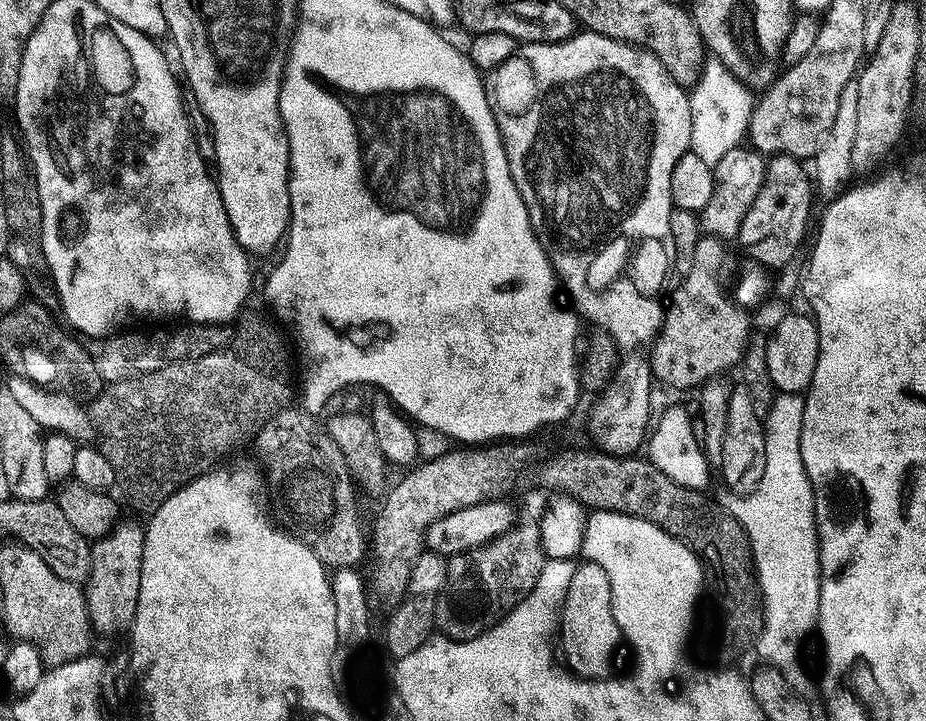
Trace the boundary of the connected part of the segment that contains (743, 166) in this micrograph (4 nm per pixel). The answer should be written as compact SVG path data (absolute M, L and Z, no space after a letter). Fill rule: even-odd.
M739 146L727 151L722 160L714 165L714 194L710 196L710 202L706 202L703 212L699 213L701 229L707 235L718 236L725 242L735 241L740 235L742 220L754 206L755 199L764 186L767 170L765 153L757 152L751 146Z

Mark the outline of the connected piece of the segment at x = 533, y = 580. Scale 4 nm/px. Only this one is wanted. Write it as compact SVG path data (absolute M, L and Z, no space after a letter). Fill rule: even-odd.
M517 523L508 532L480 548L470 549L463 555L447 561L447 591L436 600L436 628L449 640L469 640L497 624L508 612L534 590L542 574L546 557L539 523Z

